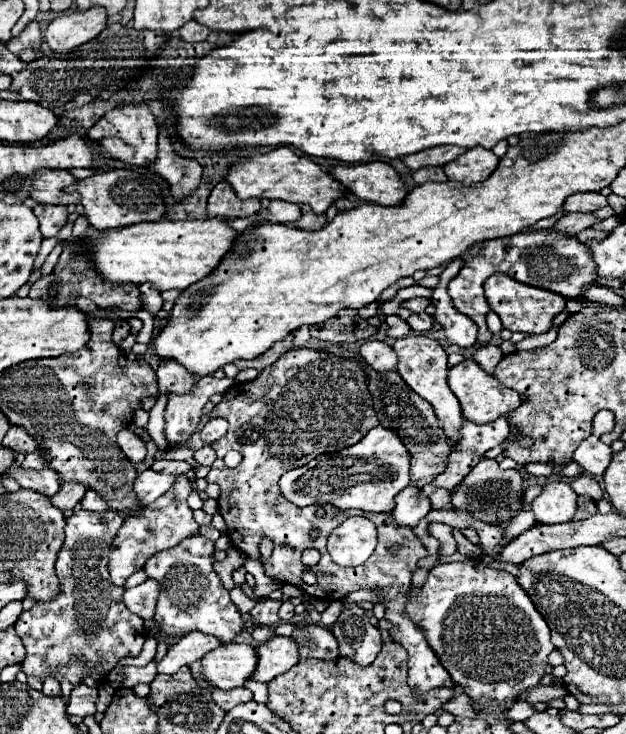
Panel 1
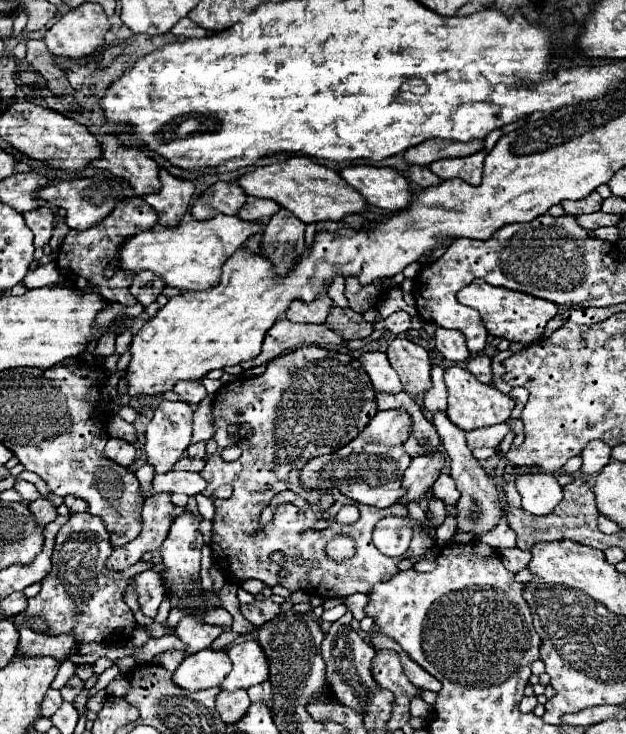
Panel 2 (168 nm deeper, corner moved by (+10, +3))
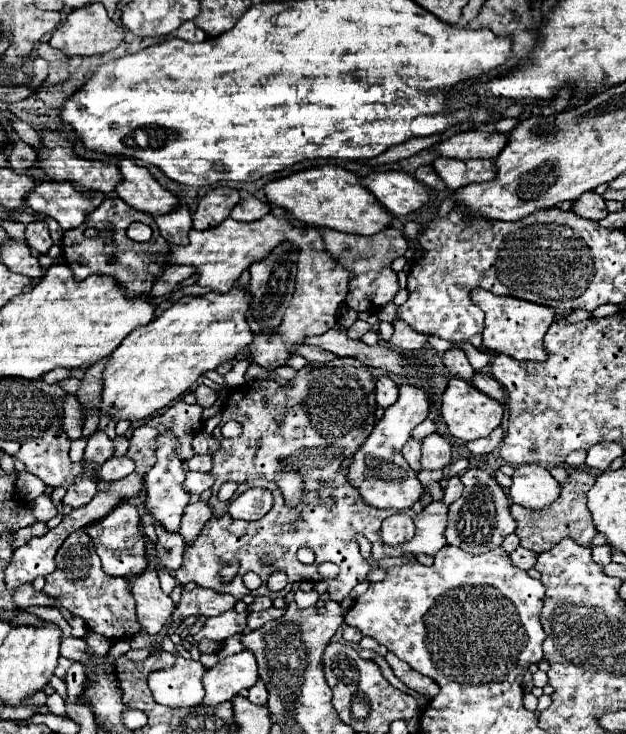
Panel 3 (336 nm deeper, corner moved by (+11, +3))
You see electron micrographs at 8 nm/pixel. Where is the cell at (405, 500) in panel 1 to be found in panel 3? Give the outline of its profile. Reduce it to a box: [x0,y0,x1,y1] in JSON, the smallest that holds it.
[421,433,451,469]

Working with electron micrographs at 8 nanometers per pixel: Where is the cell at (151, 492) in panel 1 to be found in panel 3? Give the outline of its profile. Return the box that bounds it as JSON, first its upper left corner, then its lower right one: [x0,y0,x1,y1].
[185,473,215,495]

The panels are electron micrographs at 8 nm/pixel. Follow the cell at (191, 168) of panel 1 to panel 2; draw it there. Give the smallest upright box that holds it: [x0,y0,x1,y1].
[142,169,194,227]

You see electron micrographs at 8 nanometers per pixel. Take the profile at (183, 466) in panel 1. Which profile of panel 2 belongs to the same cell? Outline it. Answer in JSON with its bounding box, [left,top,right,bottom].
[174,457,204,471]

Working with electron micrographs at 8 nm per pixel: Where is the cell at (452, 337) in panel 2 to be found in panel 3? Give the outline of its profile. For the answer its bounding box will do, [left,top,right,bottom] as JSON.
[443,349,475,383]

